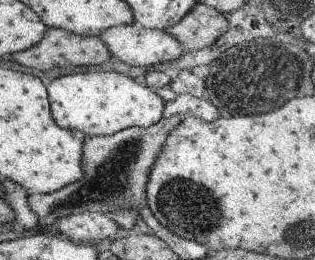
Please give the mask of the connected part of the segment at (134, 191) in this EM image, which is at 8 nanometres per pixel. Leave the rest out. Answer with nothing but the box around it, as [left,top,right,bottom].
[29,117,182,228]

